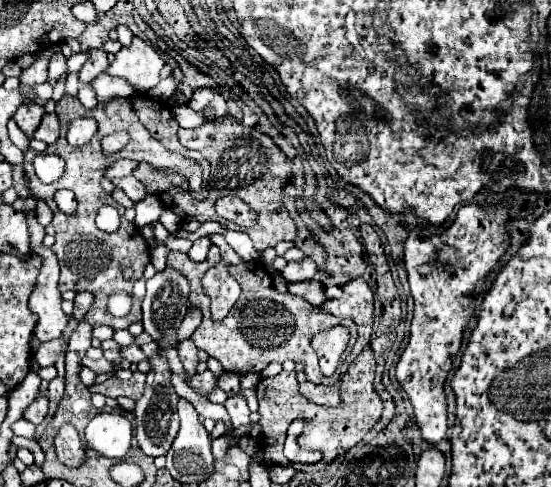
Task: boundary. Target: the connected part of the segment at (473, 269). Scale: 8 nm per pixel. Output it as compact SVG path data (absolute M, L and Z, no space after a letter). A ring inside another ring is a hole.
M468 204L458 210L452 226L446 228L438 238L420 236L422 230L416 228L406 240L404 264L408 270L408 282L414 298L414 316L408 346L396 366L396 380L400 382L414 406L414 416L422 438L430 444L438 444L448 430L444 380L452 368L452 356L460 350L462 332L470 322L468 318L472 310L472 304L468 306L468 302L462 298L472 296L476 282L482 282L484 276L506 252L506 224L506 204L498 206L496 214L494 208L486 214L480 206Z

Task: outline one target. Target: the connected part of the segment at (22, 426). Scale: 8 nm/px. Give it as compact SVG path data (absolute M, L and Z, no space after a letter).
M18 420L12 426L14 436L24 436L24 438L30 438L30 440L36 440L36 426L32 424L32 432L28 432L28 422L26 420Z

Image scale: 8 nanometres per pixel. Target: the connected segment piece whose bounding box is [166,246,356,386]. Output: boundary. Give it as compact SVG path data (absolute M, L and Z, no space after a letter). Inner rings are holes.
M210 246L208 258L204 262L192 262L188 254L184 252L170 252L166 258L166 266L172 270L178 270L180 274L186 274L190 282L190 298L188 298L188 308L198 306L202 310L202 324L194 330L192 340L196 348L204 350L208 356L216 358L226 372L234 374L246 374L246 372L262 372L270 362L302 362L304 364L304 374L308 382L312 384L334 384L340 374L324 376L318 366L318 356L312 348L312 336L342 324L350 330L350 342L348 348L341 356L341 364L347 355L350 354L354 342L356 342L356 324L352 320L342 320L336 316L330 316L322 312L318 306L310 306L304 298L292 296L292 294L278 294L272 286L272 278L264 272L264 266L260 262L244 262L240 266L230 266L230 274L240 282L242 286L242 296L234 304L234 310L222 320L222 322L212 322L210 320L210 308L208 308L208 298L200 290L200 278L202 274L214 266L220 260L220 252L216 246Z

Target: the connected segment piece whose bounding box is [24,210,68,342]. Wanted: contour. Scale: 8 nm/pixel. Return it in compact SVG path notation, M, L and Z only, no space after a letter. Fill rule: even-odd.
M26 210L24 214L26 214L26 220L28 220L28 230L30 230L30 250L32 250L32 254L36 254L36 256L42 258L42 268L40 268L40 274L38 274L34 292L30 294L30 300L28 300L30 310L38 316L38 324L36 324L34 336L38 336L40 342L50 342L54 338L60 338L62 336L62 330L68 324L68 316L60 308L62 296L60 296L60 290L58 290L58 270L60 270L58 268L58 258L54 256L54 252L50 248L46 248L42 244L46 232L44 232L44 226L40 226L38 220L36 220L36 210Z

